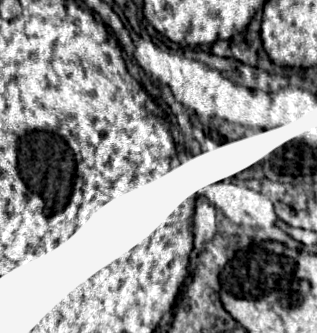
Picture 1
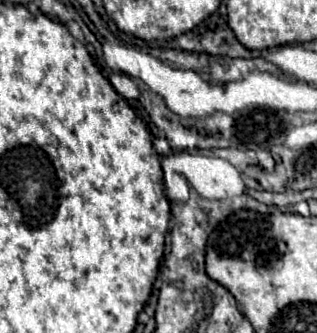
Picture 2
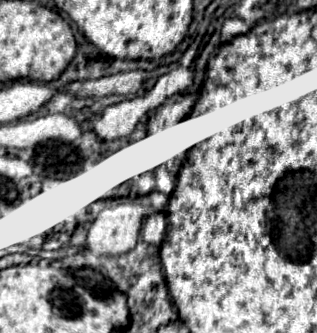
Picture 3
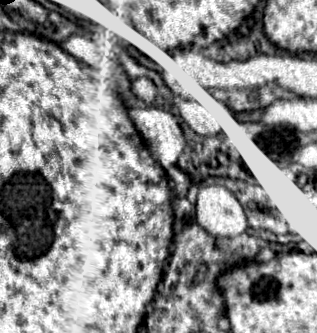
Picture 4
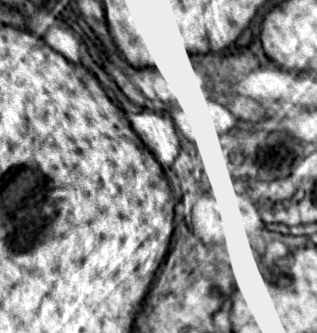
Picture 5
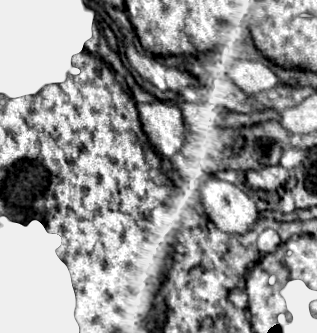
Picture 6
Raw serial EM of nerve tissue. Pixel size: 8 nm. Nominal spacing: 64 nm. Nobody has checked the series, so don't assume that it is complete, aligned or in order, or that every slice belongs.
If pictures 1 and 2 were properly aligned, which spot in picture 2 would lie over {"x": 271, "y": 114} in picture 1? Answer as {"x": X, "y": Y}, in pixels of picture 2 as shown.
{"x": 241, "y": 94}

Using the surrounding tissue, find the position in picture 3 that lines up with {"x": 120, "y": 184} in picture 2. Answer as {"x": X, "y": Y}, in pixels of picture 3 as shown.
{"x": 208, "y": 224}

